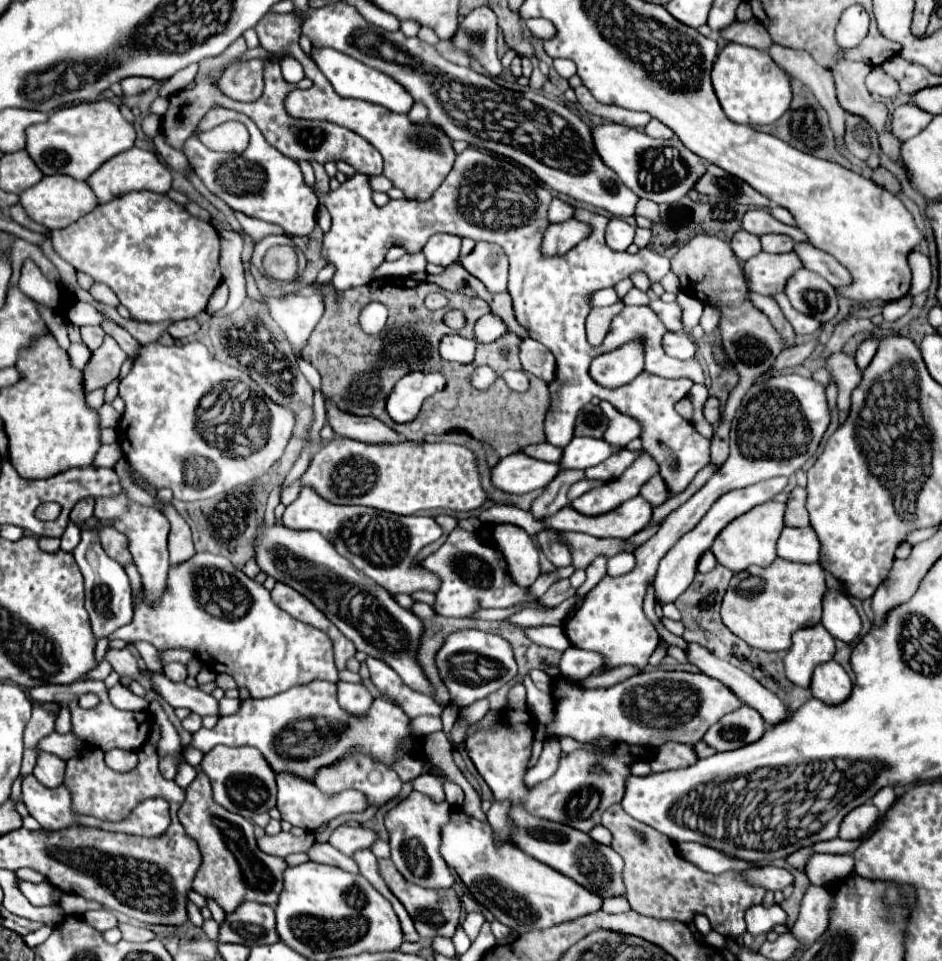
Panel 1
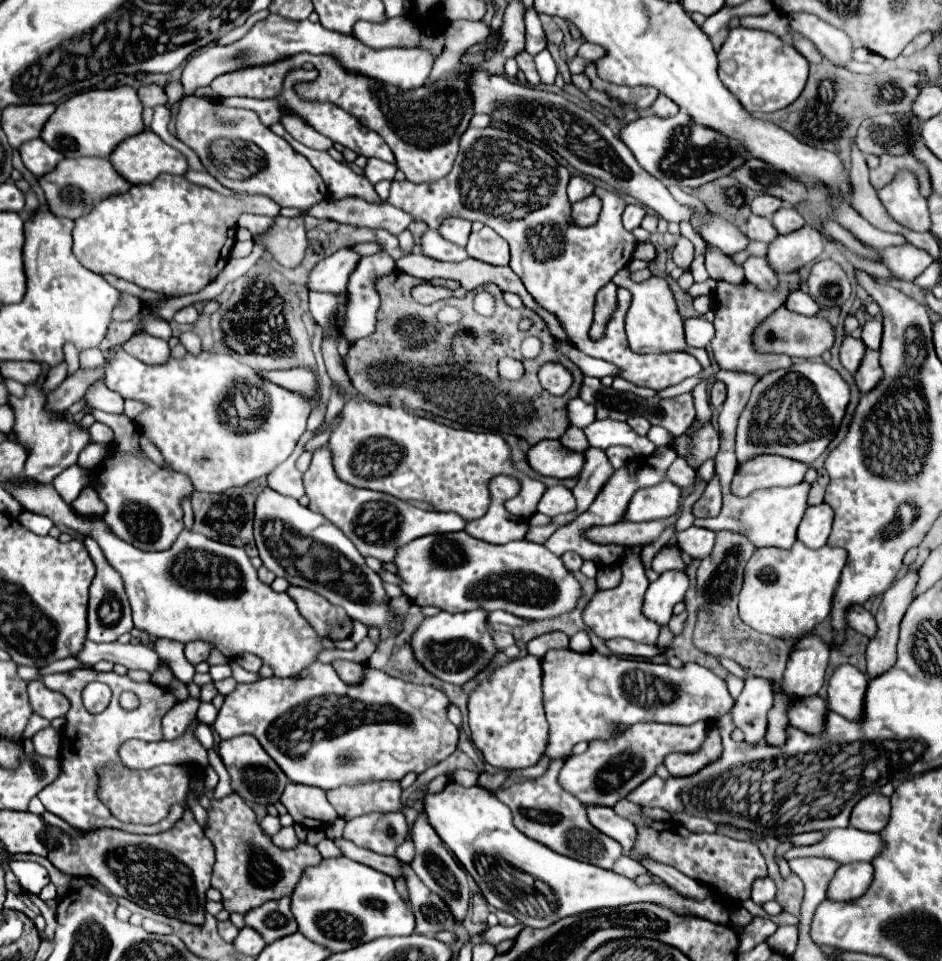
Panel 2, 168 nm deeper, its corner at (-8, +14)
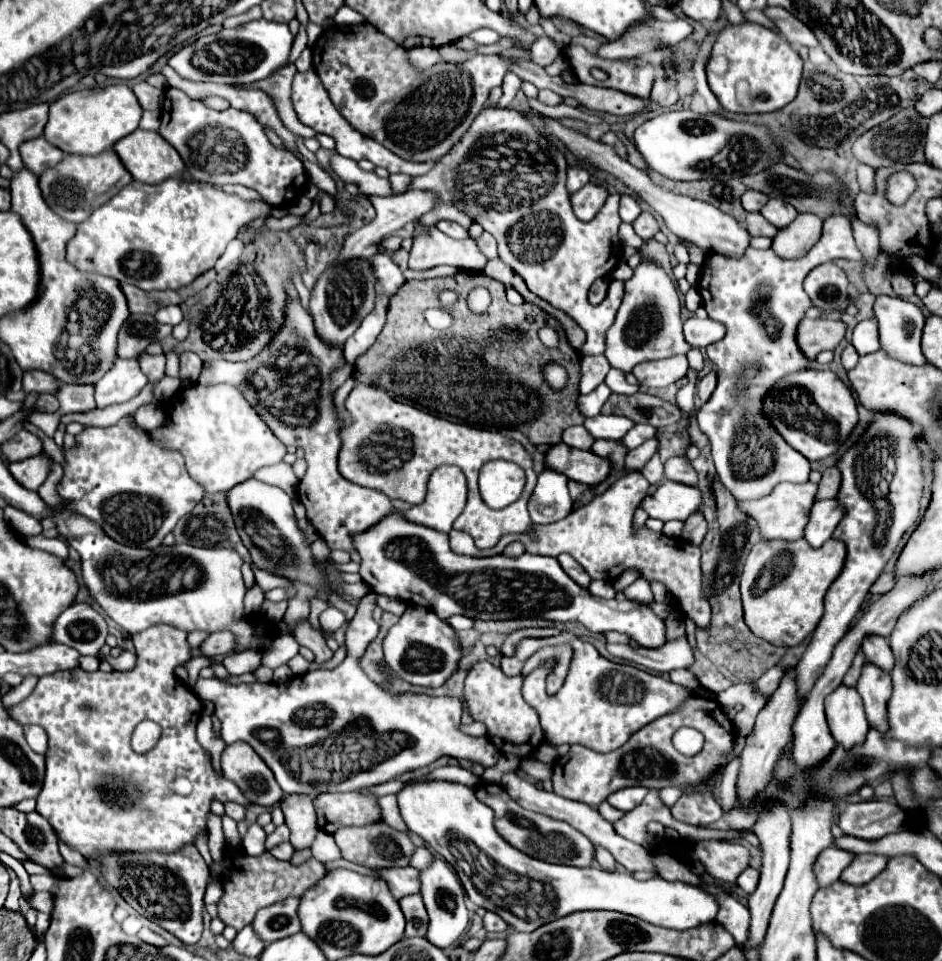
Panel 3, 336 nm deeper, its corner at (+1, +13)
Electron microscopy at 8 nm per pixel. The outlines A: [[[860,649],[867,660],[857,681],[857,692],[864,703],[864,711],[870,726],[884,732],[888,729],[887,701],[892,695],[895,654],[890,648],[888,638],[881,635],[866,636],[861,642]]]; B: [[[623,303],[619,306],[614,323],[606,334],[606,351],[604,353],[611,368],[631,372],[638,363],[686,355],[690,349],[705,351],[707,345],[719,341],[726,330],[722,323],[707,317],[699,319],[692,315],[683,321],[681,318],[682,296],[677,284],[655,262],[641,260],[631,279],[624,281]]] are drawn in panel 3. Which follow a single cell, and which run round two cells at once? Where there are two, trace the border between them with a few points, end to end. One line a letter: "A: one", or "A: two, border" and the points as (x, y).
A: two, border (866, 661), (868, 660), (891, 672)
B: two, border (684, 321), (681, 325), (683, 338), (692, 347)

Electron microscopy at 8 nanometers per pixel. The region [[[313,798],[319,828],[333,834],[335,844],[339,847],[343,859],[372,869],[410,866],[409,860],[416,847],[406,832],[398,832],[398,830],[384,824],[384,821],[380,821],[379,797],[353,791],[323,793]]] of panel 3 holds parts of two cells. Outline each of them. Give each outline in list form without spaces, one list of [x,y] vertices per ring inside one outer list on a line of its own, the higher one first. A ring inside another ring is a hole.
[[[360,791],[330,792],[314,796],[317,823],[320,830],[335,834],[337,829],[348,826],[366,826],[380,821],[379,797],[366,795]]]
[[[384,821],[366,826],[342,827],[335,831],[333,837],[343,859],[372,869],[410,866],[409,860],[416,849],[406,832],[398,832]]]

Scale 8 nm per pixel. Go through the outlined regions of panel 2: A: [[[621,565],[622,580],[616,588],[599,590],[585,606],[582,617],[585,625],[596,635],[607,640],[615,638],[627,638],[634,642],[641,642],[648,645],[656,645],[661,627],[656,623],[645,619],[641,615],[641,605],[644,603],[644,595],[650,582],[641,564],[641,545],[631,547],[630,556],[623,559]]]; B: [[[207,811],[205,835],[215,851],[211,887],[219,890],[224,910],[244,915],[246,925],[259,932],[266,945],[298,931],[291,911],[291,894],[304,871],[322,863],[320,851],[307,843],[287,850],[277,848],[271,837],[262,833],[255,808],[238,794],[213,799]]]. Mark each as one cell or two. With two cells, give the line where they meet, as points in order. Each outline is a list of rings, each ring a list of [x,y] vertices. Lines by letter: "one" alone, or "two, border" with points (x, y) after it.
A: one
B: two, border (290, 896), (283, 895), (277, 899), (270, 899), (258, 907), (254, 907), (244, 915)

